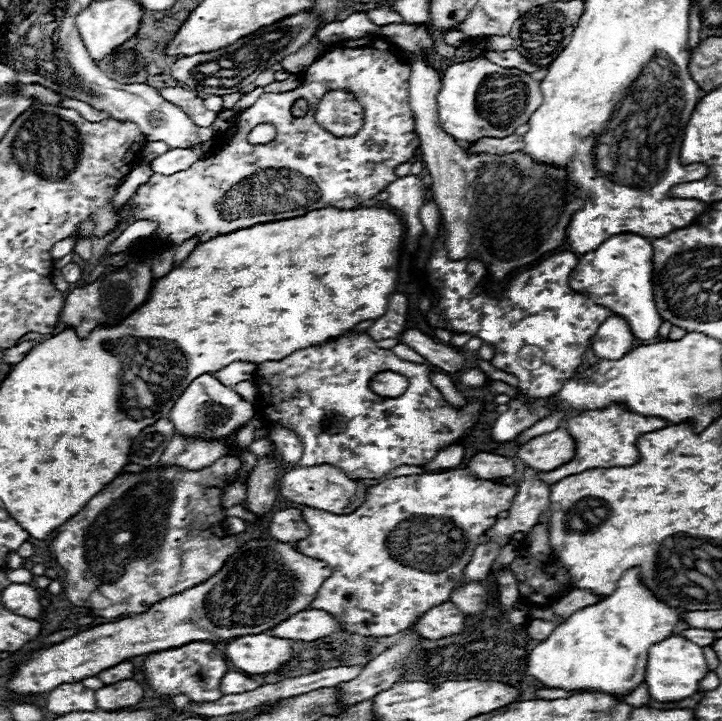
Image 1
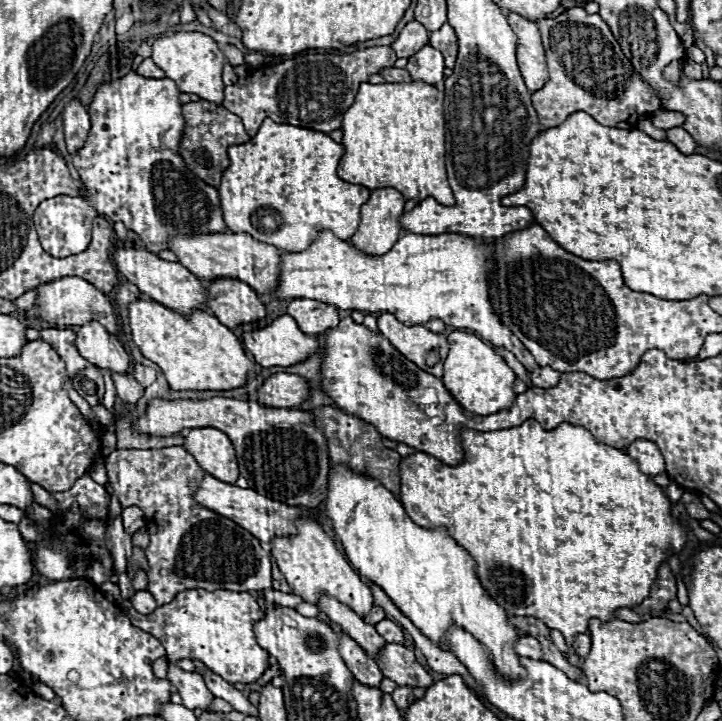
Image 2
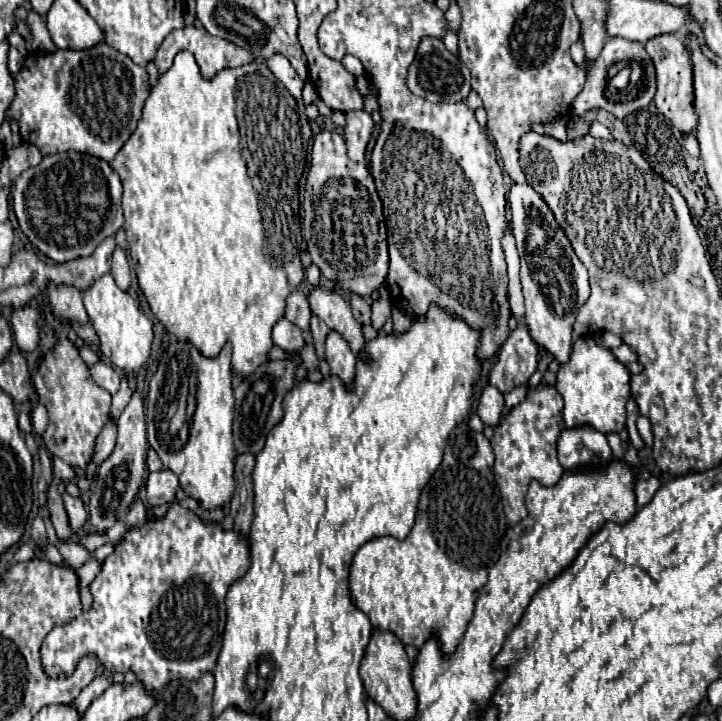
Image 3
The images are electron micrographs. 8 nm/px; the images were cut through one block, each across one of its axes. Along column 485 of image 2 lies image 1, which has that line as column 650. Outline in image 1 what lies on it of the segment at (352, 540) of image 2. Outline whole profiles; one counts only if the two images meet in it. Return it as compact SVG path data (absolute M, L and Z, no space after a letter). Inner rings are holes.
M640 568L626 570L610 596L574 612L530 652L528 674L548 688L584 688L624 696L644 682L648 648L668 638L678 620L678 610L660 602L652 590L640 582ZM618 646L624 650L618 650Z

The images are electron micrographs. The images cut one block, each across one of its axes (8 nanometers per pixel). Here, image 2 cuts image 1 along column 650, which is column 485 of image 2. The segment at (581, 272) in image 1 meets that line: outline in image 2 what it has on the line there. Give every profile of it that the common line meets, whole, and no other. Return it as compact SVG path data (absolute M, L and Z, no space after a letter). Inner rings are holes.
M322 230L316 240L302 252L282 252L280 260L280 278L274 290L278 300L288 298L312 298L340 310L360 310L360 312L390 312L404 324L424 324L432 318L444 320L458 330L472 330L484 340L490 340L494 346L504 346L510 350L528 372L536 370L536 360L524 348L524 344L498 320L490 306L488 298L488 276L490 276L490 246L478 242L474 238L458 236L458 234L438 234L438 236L422 236L422 234L406 234L400 238L390 252L382 256L370 256L356 250L350 242L336 238L330 230Z

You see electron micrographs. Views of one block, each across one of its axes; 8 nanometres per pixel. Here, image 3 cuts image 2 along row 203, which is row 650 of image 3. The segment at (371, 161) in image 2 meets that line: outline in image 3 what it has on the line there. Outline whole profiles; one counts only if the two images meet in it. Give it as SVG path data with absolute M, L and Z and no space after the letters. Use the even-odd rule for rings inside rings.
M460 424L452 430L444 448L444 458L426 488L422 490L416 524L408 538L398 542L394 538L374 538L366 542L354 556L350 566L350 596L358 610L362 610L374 630L388 630L400 638L404 646L420 650L426 640L434 638L444 656L450 656L472 614L478 590L486 584L488 568L500 556L500 536L506 532L506 516L502 512L500 492L494 480L494 454L490 440L482 432Z

